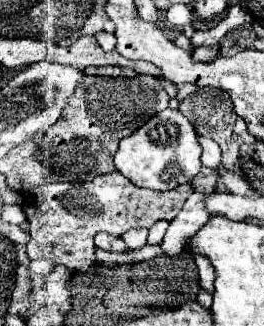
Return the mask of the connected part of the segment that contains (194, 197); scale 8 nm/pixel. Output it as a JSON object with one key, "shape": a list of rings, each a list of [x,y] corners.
{"shape":[[[193,192],[185,206],[181,208],[179,216],[171,222],[165,238],[163,238],[163,244],[161,244],[161,250],[165,254],[179,254],[181,250],[185,250],[187,246],[187,240],[209,220],[209,214],[207,214],[207,206],[205,206],[205,192]]]}

